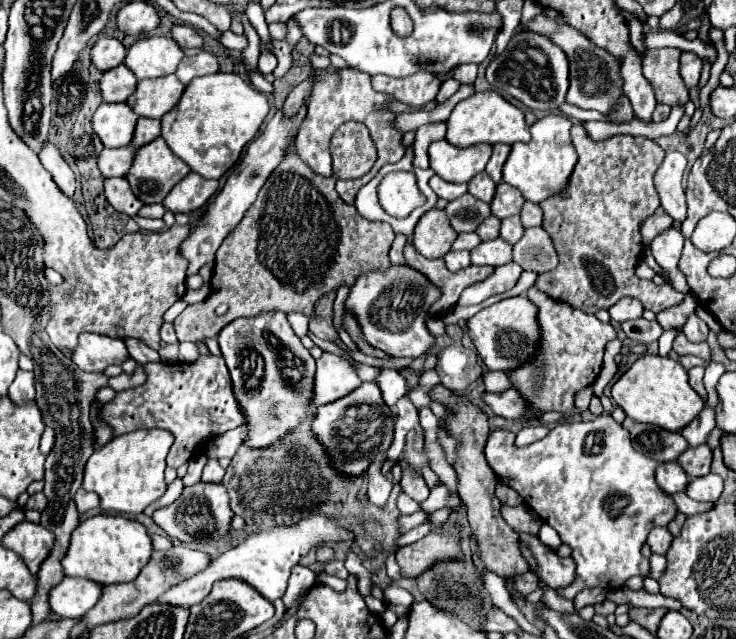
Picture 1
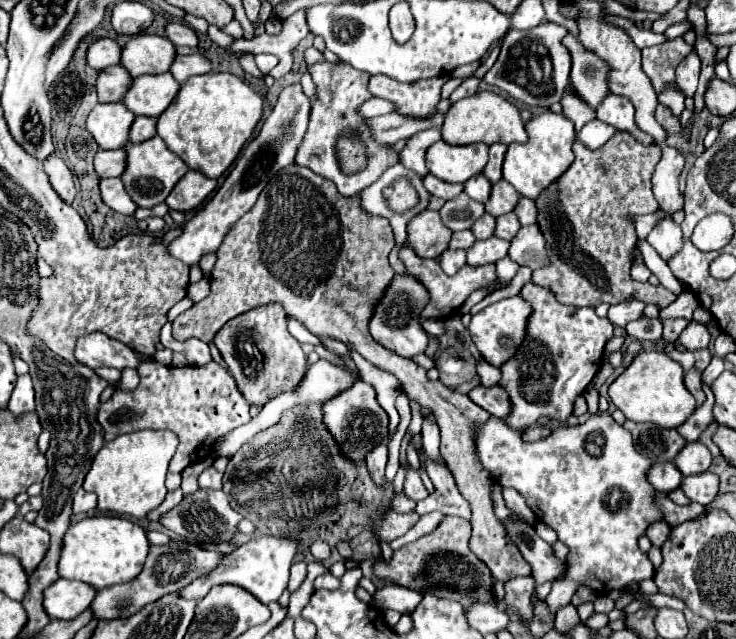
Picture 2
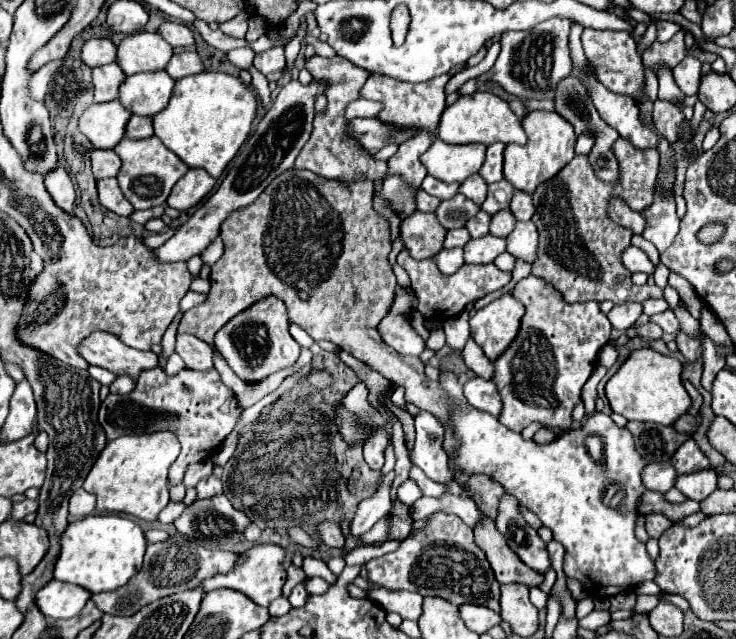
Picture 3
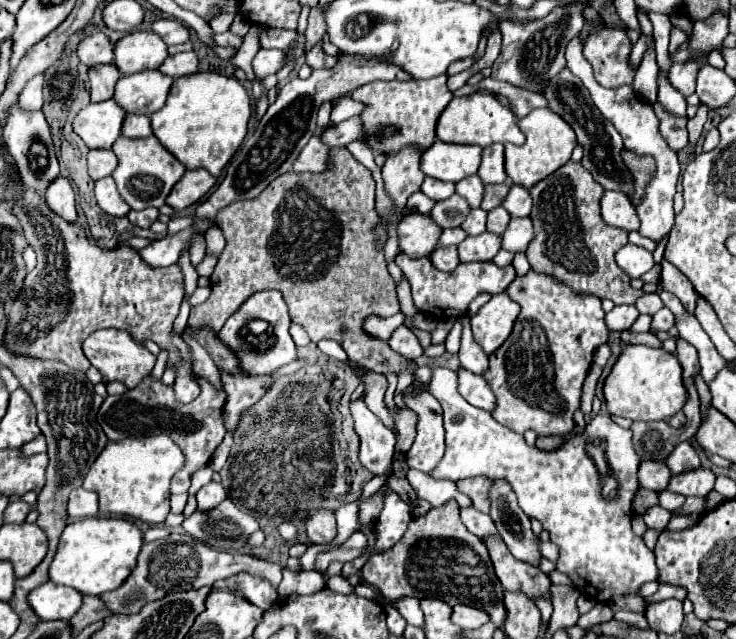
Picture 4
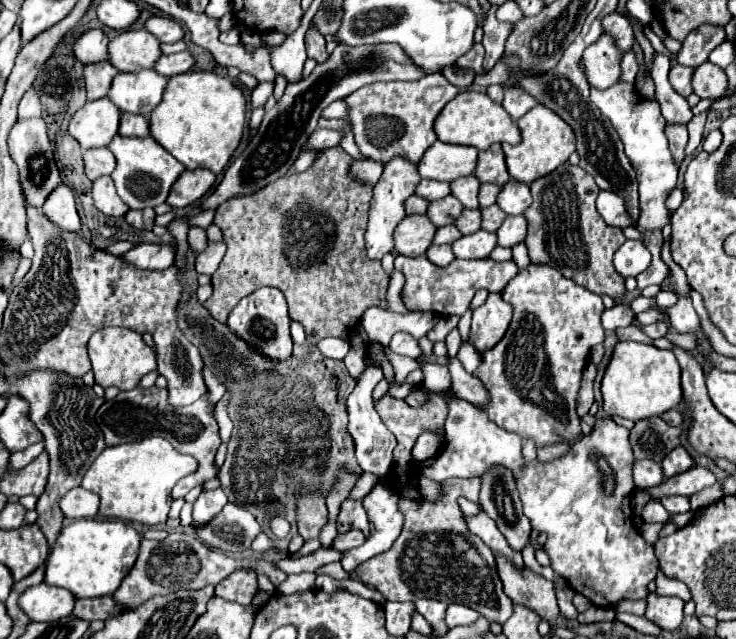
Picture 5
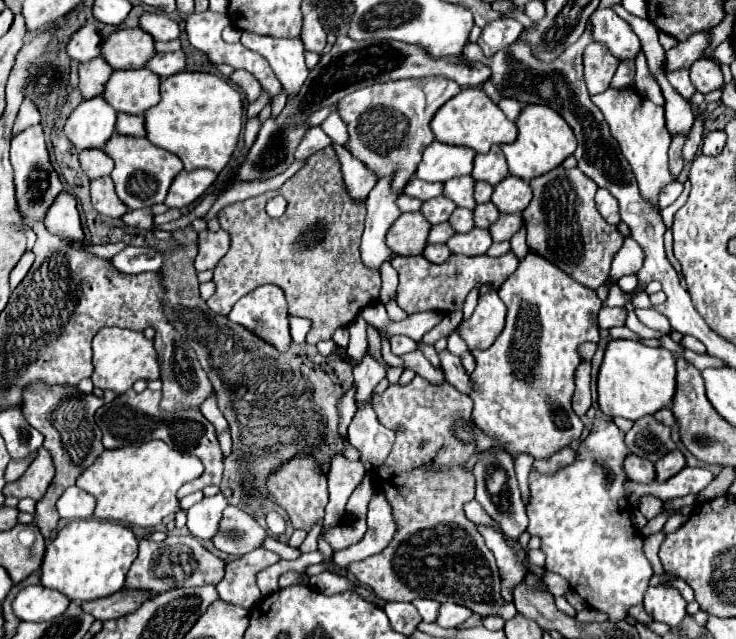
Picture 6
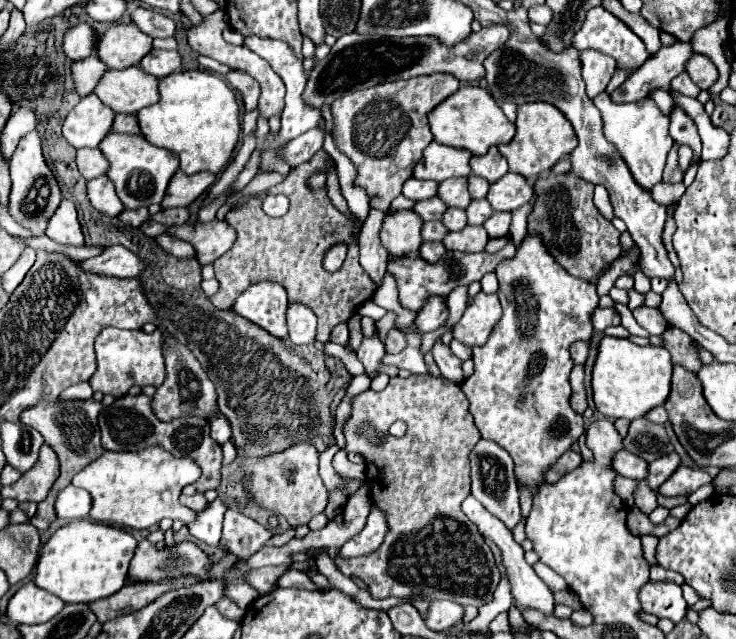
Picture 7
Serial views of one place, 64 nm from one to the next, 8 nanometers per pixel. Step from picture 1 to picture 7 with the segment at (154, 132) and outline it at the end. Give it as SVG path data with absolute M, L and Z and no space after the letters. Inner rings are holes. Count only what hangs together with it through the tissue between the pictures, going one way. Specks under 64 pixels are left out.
M116 114L112 130L126 132L126 134L140 134L140 126L138 126L136 116L124 116L124 114Z

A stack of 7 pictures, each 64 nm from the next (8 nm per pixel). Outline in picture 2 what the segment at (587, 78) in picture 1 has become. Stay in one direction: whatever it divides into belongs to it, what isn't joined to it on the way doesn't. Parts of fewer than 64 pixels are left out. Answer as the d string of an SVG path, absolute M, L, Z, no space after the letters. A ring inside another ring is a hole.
M570 32L564 36L562 44L568 48L572 56L570 72L572 92L576 92L576 96L580 96L580 100L584 100L586 104L592 104L592 108L598 108L600 100L604 100L604 96L610 94L608 88L610 66L604 60L600 60L600 56L596 56L594 52L588 52L580 44L580 40Z

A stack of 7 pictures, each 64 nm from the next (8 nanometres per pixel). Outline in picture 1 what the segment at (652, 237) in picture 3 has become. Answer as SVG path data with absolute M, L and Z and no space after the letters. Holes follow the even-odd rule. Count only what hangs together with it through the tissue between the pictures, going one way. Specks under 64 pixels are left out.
M670 228L662 232L658 238L654 238L654 242L650 244L650 252L654 260L660 264L662 272L668 276L670 286L678 292L688 292L690 290L688 282L684 282L684 274L678 268L682 246L684 246L682 232L676 228Z

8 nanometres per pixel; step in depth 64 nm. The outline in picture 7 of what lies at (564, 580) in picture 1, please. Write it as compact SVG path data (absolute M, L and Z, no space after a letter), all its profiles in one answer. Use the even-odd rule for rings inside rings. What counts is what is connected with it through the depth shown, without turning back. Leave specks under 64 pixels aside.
M480 440L476 448L470 454L472 460L472 496L482 502L482 506L500 518L508 530L514 530L522 522L522 512L520 512L520 502L518 502L518 484L514 476L514 462L510 454L500 448L492 440Z

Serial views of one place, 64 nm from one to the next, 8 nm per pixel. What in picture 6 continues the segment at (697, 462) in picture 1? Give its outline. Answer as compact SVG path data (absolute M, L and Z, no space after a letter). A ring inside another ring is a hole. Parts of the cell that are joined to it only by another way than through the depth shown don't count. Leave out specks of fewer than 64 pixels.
M672 450L668 456L660 458L656 462L656 478L658 480L668 480L670 476L678 474L686 466L686 458L680 450Z

